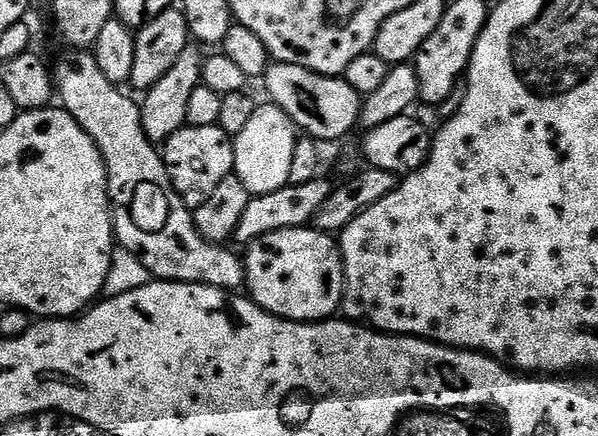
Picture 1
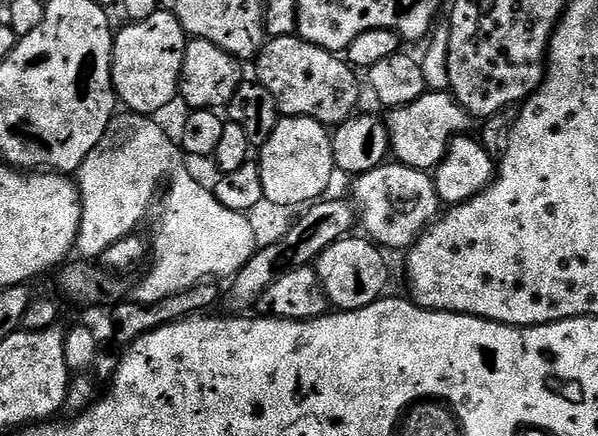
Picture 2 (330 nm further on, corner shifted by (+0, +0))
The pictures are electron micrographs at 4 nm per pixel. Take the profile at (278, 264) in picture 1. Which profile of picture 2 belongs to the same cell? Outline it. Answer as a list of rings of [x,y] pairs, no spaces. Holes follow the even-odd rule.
[[[349,234],[343,240],[334,242],[326,250],[322,250],[320,257],[314,261],[318,278],[322,282],[322,290],[326,290],[329,305],[341,312],[353,312],[370,306],[375,300],[385,295],[384,287],[388,284],[388,264],[384,261],[385,253],[373,241],[367,238],[359,240],[356,234]]]

